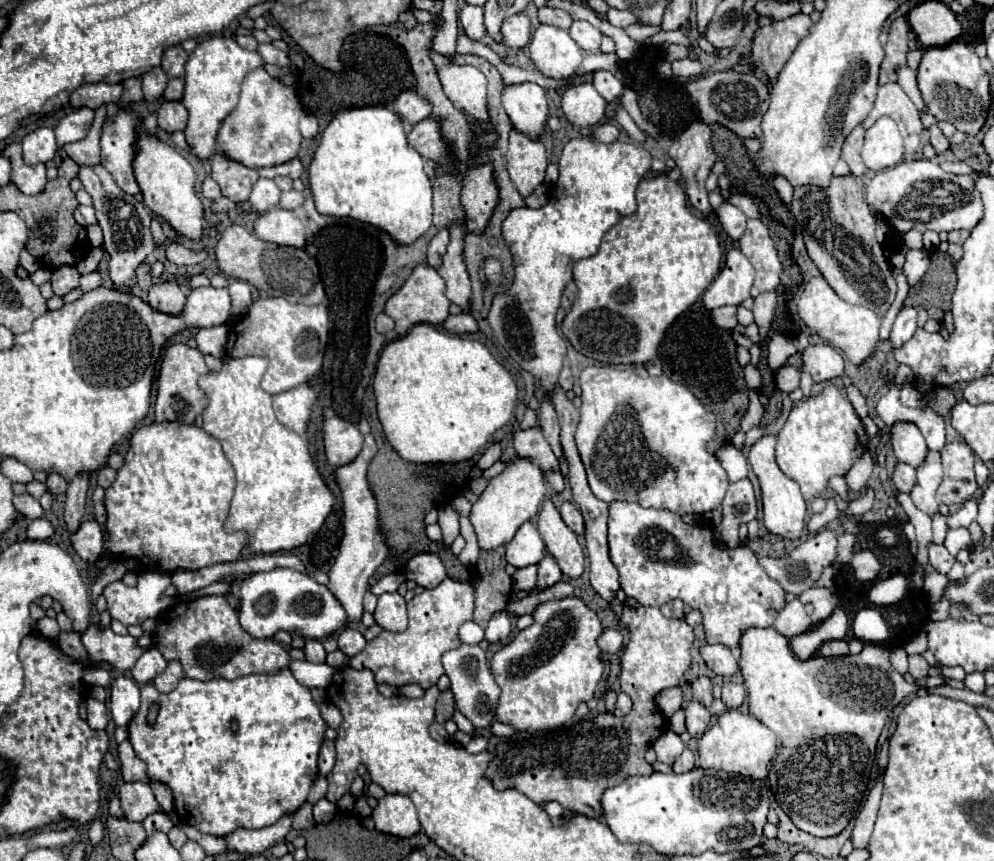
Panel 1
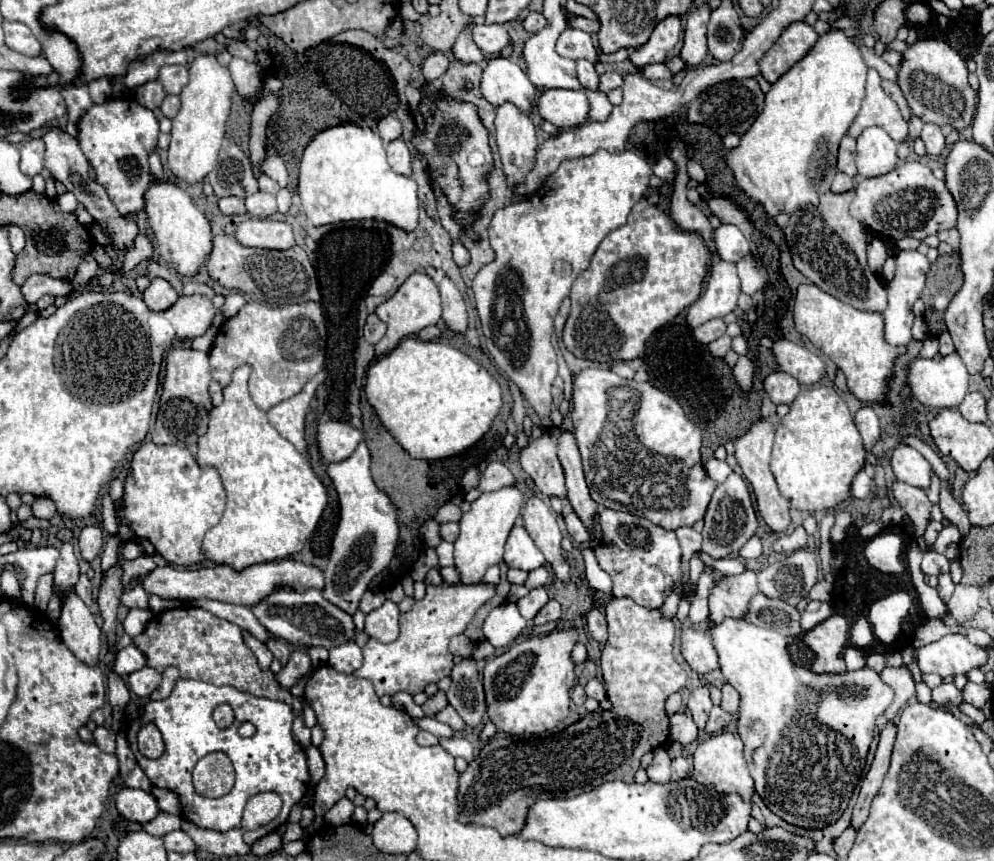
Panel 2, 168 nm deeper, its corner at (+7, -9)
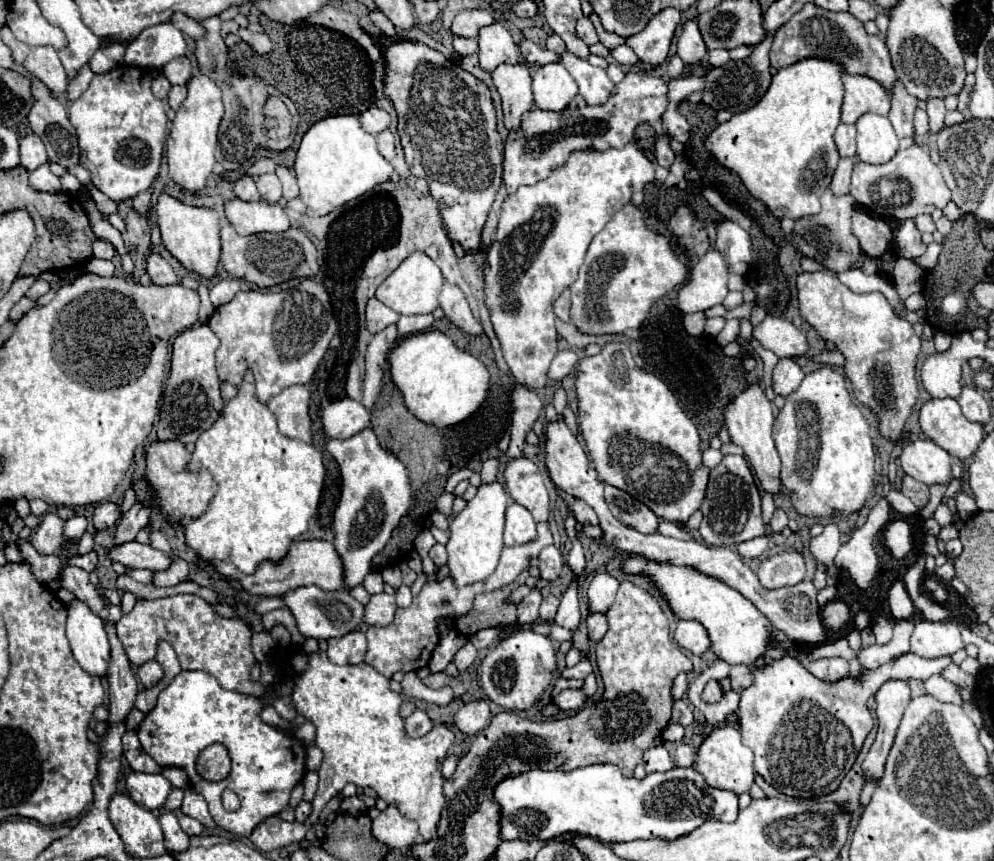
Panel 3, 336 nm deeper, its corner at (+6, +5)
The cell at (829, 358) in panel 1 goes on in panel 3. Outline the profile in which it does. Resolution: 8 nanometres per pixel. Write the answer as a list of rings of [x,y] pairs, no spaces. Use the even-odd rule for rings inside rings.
[[[770,314],[758,326],[754,326],[752,338],[756,338],[762,348],[772,350],[780,358],[802,356],[808,350],[806,336],[792,322]]]

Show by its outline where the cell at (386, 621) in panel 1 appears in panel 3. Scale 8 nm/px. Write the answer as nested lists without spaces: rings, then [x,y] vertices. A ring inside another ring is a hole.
[[[372,594],[370,602],[366,604],[366,614],[364,614],[364,622],[368,622],[370,626],[388,626],[394,618],[396,612],[396,600],[394,594]]]

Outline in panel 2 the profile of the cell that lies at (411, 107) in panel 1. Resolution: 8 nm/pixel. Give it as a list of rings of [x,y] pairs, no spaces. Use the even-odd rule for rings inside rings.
[[[389,114],[389,116],[385,116],[385,118],[379,120],[377,130],[379,130],[383,142],[389,144],[391,140],[397,140],[397,138],[401,136],[401,132],[403,132],[403,124],[401,124],[393,114]]]

